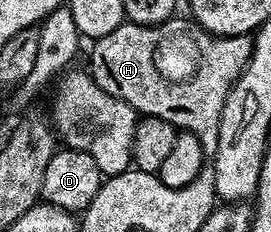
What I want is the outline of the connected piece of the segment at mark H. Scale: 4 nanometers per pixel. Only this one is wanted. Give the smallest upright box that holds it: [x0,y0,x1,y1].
[89,16,253,160]

